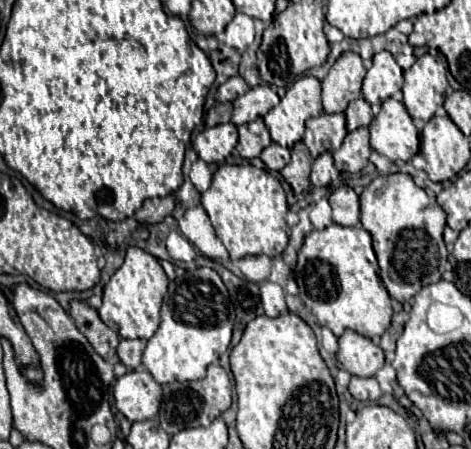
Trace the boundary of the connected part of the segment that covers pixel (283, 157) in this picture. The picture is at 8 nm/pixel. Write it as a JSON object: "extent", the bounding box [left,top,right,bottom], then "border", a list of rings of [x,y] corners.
{"extent":[259,144,291,170],"border":[[[271,144],[269,148],[265,148],[265,150],[261,152],[259,158],[265,162],[265,166],[267,166],[269,170],[281,170],[287,162],[290,162],[291,154],[288,148],[283,148],[283,146],[279,146],[279,144]]]}

